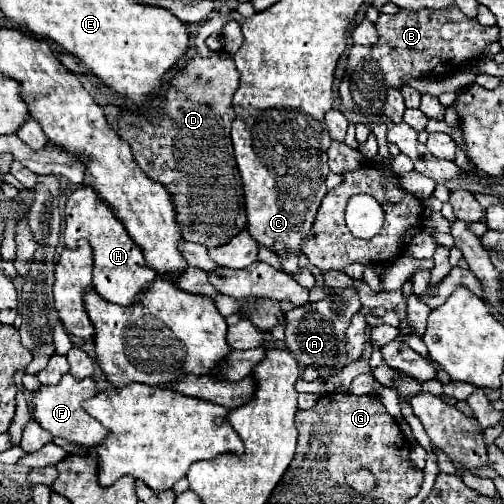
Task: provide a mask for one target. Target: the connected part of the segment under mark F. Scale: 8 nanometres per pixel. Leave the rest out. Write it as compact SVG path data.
M64 374L56 386L44 386L42 384L40 390L34 392L32 412L34 412L36 422L42 428L46 428L52 436L60 436L60 438L70 440L74 444L92 448L92 446L100 444L100 440L106 436L106 428L96 418L92 418L90 414L86 414L82 410L82 402L96 396L96 394L98 394L98 390L96 390L96 382L92 378L74 380L70 374Z

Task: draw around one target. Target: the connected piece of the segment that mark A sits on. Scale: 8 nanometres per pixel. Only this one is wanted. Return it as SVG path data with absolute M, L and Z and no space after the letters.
M348 296L348 308L334 308L328 304L328 298L298 306L296 310L290 310L288 316L288 328L286 328L286 348L292 352L292 356L302 362L304 366L314 366L320 372L322 380L328 380L332 374L342 370L346 364L346 328L350 324L350 318L362 308L358 296Z

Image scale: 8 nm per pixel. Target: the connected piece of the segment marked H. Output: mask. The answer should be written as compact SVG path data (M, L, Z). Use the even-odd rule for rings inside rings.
M90 186L74 190L66 200L66 224L64 224L64 242L68 248L76 248L78 240L88 240L94 254L92 284L96 292L114 302L114 304L132 304L136 294L146 288L154 278L156 270L150 268L144 260L142 248L128 236L124 224L112 214L108 204L96 196Z

